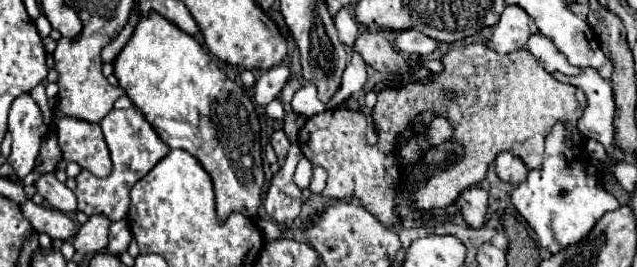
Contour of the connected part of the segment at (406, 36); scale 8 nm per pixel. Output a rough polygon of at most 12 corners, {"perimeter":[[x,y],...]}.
{"perimeter":[[417,30],[397,34],[395,46],[409,56],[431,54],[437,42]]}

